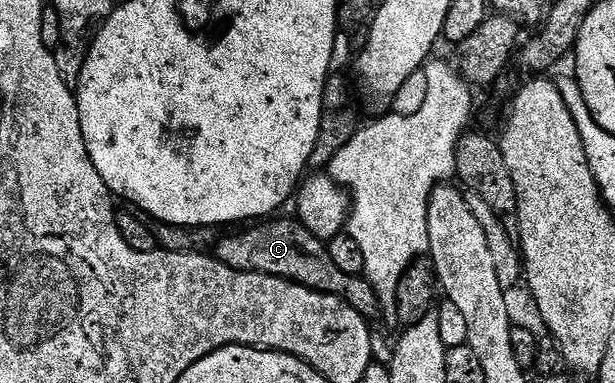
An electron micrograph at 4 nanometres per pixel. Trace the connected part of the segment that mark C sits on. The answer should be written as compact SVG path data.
M281 218L278 222L269 221L273 220L265 220L260 224L238 229L241 230L238 234L227 235L215 251L217 261L239 272L285 278L288 282L342 298L366 320L373 320L373 317L381 314L379 296L375 296L375 288L371 288L368 280L360 274L342 272L331 260L328 245L312 235L302 222L293 218Z

